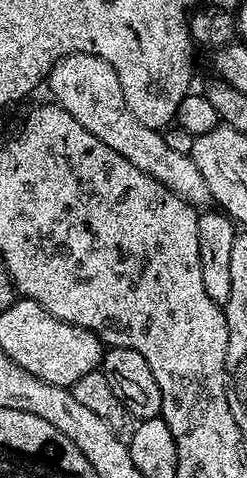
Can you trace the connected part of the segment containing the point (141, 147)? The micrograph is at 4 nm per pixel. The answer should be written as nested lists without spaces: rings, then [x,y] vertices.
[[[82,52],[62,56],[49,71],[48,88],[55,103],[67,110],[67,114],[71,114],[71,118],[75,118],[75,122],[79,122],[83,130],[95,134],[99,142],[107,142],[107,146],[123,154],[123,158],[127,158],[131,166],[139,166],[143,174],[151,174],[155,182],[167,186],[167,190],[179,194],[179,198],[183,198],[188,204],[205,206],[210,203],[207,182],[203,182],[203,174],[199,174],[199,166],[195,166],[192,155],[178,154],[171,150],[161,132],[151,130],[151,126],[143,126],[143,122],[137,121],[135,114],[127,110],[127,98],[123,98],[121,79],[119,74],[115,74],[111,62],[95,54]]]

